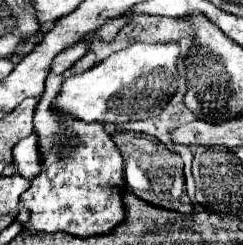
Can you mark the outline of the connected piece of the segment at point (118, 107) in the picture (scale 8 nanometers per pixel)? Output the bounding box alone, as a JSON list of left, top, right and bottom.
[51,43,177,125]

